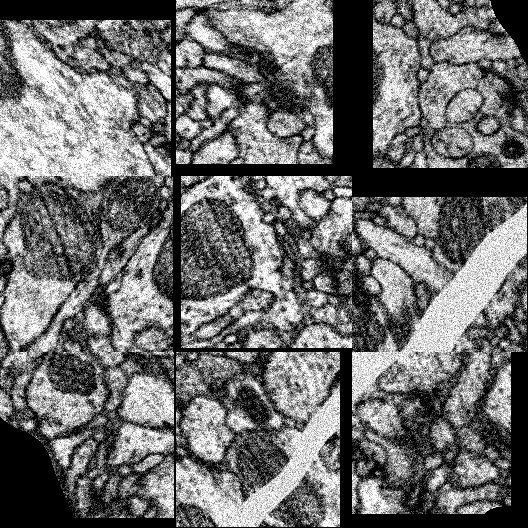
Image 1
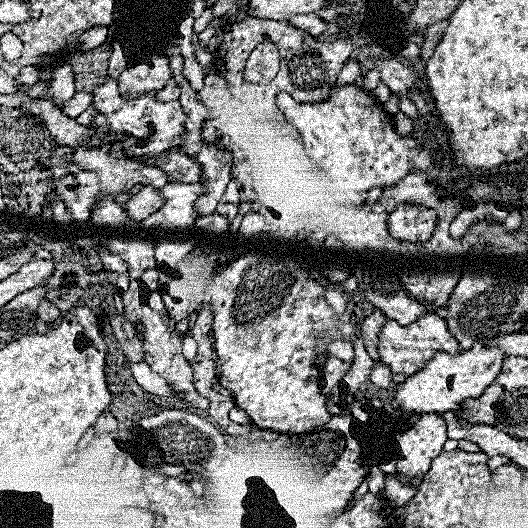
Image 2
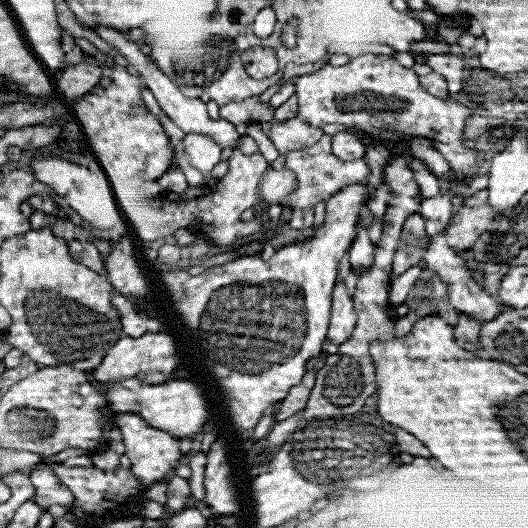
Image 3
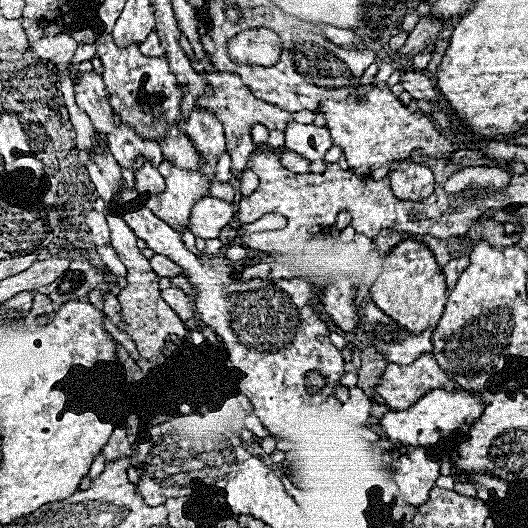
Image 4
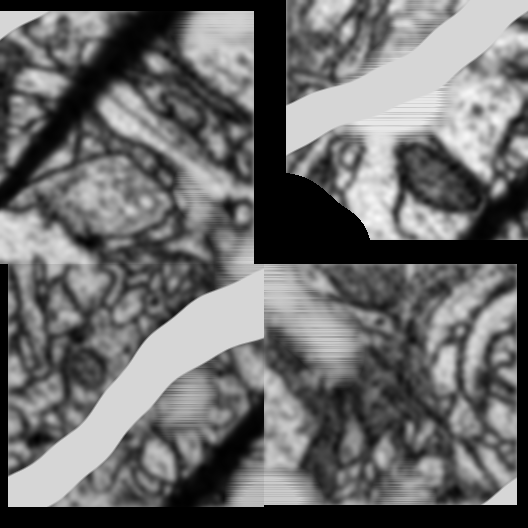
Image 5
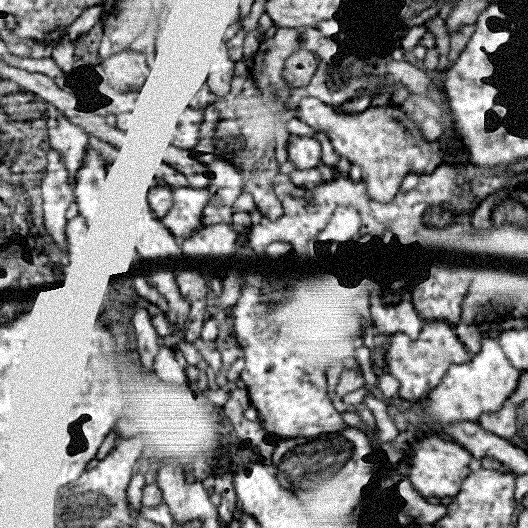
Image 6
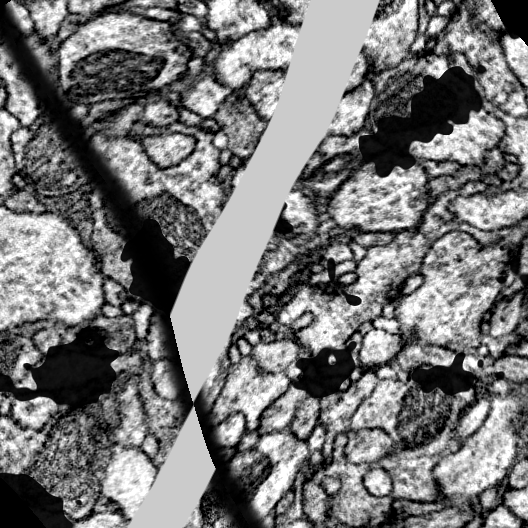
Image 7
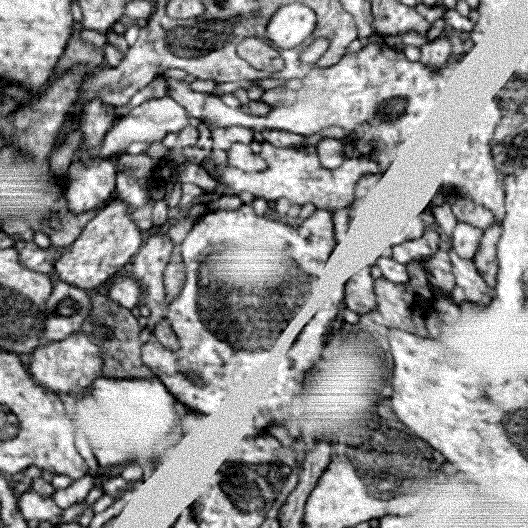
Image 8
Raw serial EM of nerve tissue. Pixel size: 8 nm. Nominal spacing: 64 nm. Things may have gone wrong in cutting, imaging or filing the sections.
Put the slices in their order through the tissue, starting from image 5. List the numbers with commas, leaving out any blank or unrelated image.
5, 6, 2, 4, 7, 3, 1, 8

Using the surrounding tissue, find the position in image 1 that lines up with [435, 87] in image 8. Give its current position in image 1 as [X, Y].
[323, 15]

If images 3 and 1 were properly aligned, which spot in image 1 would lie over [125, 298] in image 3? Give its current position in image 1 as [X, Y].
[270, 413]

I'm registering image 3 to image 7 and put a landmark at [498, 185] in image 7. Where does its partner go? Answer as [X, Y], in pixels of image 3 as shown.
[55, 198]

